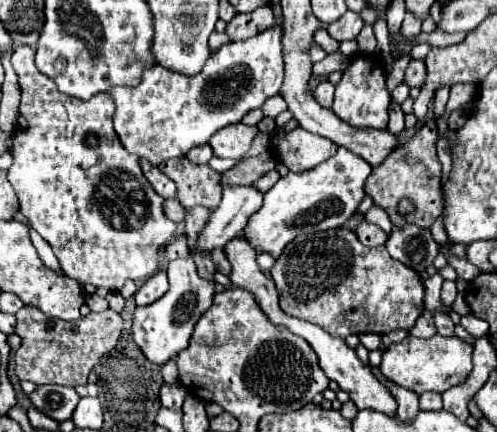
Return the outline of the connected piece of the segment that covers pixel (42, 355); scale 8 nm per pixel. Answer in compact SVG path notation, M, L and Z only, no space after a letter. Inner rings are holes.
M24 305L16 313L16 335L22 337L22 345L16 351L16 375L20 379L32 381L36 385L56 383L66 387L84 385L88 373L98 363L98 359L110 353L122 331L122 317L114 309L106 309L100 313L90 313L74 323L66 323L62 319L52 319L38 311L38 307Z

